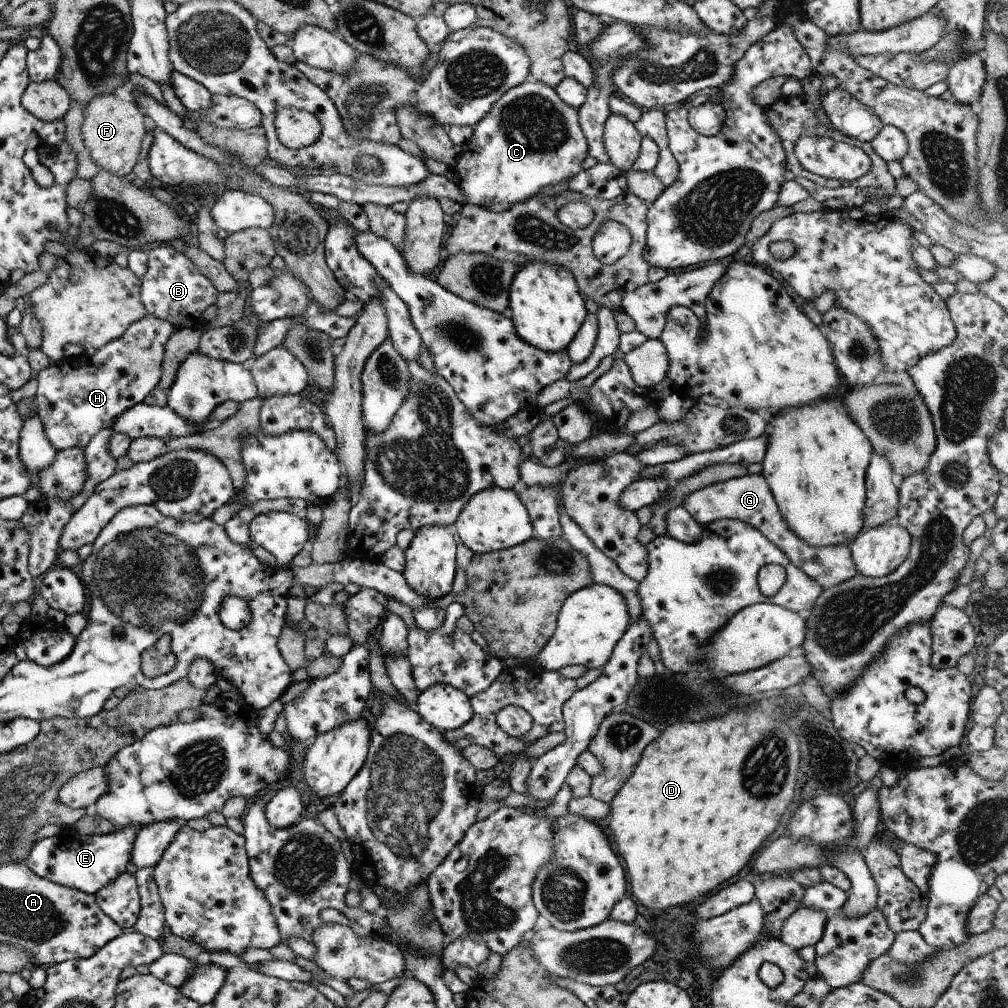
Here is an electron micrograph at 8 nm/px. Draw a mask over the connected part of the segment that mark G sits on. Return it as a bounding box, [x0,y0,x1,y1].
[682,472,859,589]

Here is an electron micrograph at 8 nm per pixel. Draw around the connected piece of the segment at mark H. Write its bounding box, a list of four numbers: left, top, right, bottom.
[34,314,175,451]

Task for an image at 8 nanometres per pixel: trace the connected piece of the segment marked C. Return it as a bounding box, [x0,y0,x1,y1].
[452,80,588,210]

